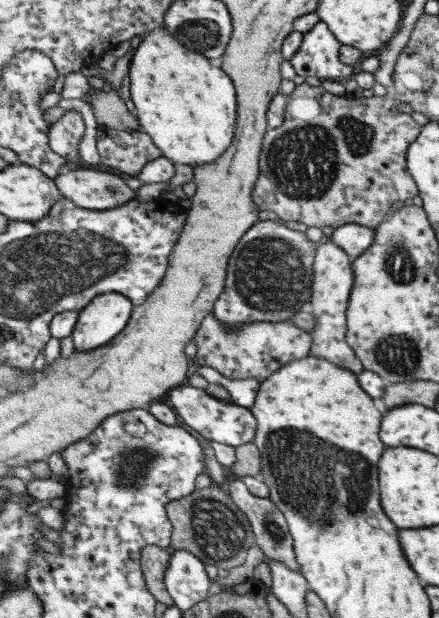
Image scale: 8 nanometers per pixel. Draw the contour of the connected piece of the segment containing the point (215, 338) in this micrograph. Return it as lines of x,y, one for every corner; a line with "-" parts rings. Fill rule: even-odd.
210,314
203,319
193,341
197,345
195,357
200,367
213,367
228,379
236,381
257,377
264,383
275,371
293,360
309,356
313,347
313,334
285,321
255,321
239,329
229,329
214,314

